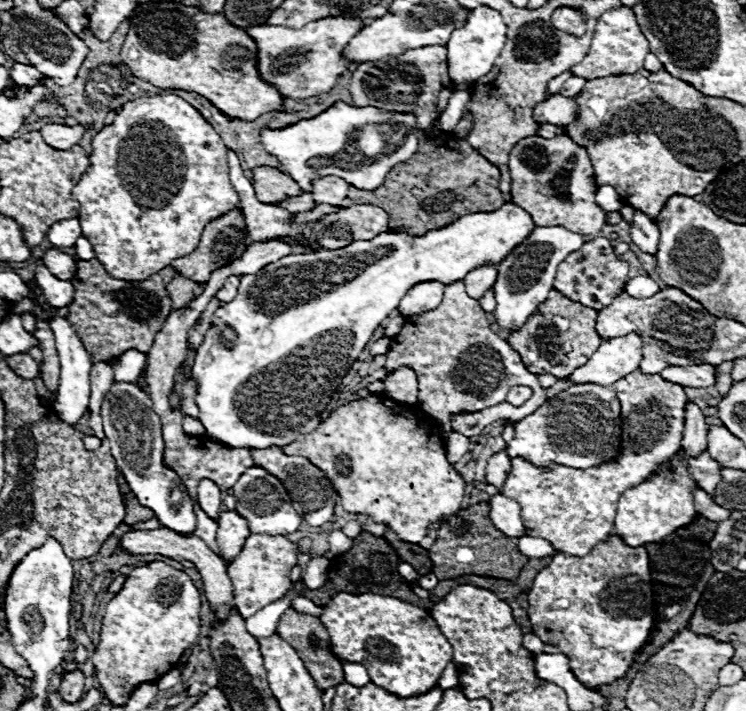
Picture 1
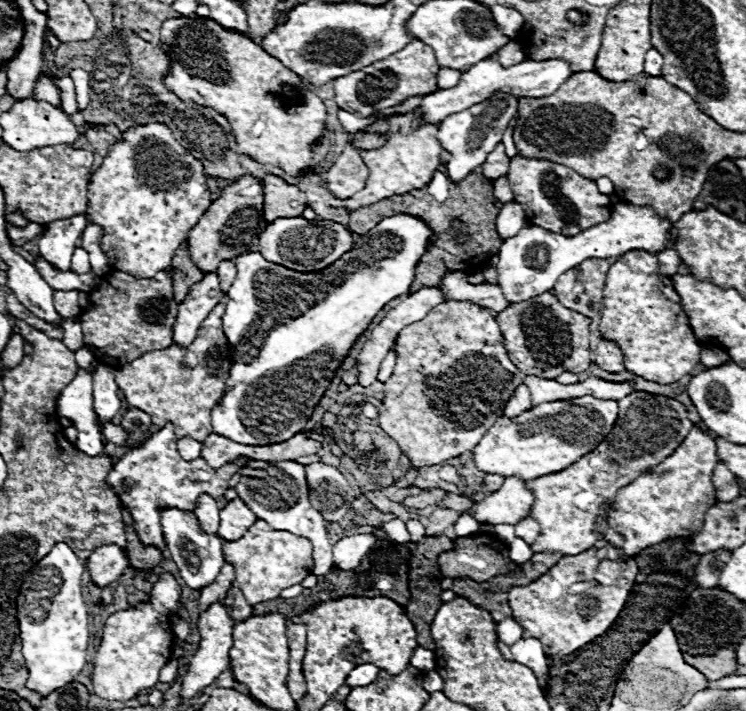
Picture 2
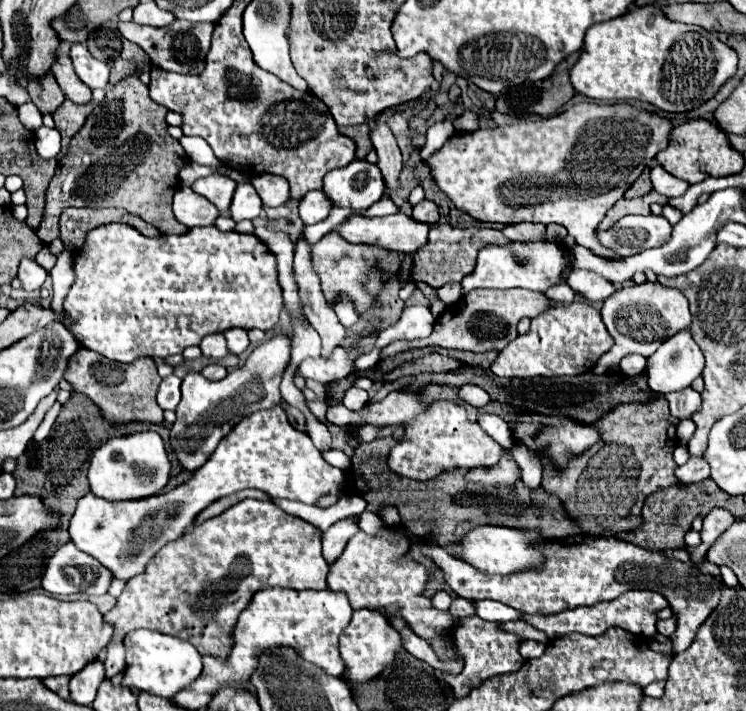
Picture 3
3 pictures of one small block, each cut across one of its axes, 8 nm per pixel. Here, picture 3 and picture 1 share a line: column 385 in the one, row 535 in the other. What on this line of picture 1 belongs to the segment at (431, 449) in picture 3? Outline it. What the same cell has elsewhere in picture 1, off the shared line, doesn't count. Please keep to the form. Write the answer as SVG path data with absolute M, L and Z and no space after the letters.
M370 394L364 400L354 400L340 406L310 434L302 434L292 444L286 444L282 452L290 456L306 456L306 460L310 460L316 468L322 468L322 472L326 472L326 476L332 480L346 512L368 514L376 522L388 524L404 542L418 544L426 536L430 522L450 520L452 526L460 524L454 514L464 498L466 482L446 460L446 444L438 424L432 422L418 404L398 404L386 396Z

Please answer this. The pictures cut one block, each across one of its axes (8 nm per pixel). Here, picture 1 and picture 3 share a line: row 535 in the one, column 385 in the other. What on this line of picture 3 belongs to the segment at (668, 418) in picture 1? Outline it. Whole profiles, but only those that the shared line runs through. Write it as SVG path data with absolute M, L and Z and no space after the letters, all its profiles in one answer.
M404 524L386 528L386 532L380 532L376 536L370 536L360 530L348 540L340 558L330 566L328 588L346 592L354 610L386 608L388 604L398 604L398 610L390 614L390 618L406 620L410 630L416 630L416 634L434 648L442 662L454 662L458 656L452 648L454 644L450 642L450 634L454 632L458 618L450 612L436 610L432 606L432 598L424 594L430 576L434 582L442 584L450 596L452 588L446 584L442 568L422 554L424 546L438 546L438 542L432 536L424 536L420 540L420 536L412 534Z

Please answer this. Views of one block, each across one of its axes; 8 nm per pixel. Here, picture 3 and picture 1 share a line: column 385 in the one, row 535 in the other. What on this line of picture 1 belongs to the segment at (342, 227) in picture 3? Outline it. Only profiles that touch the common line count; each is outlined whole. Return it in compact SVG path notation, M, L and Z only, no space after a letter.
M224 510L220 512L218 518L218 546L222 550L222 558L230 560L234 556L240 554L244 540L250 536L250 528L248 528L248 520L238 516L236 510Z

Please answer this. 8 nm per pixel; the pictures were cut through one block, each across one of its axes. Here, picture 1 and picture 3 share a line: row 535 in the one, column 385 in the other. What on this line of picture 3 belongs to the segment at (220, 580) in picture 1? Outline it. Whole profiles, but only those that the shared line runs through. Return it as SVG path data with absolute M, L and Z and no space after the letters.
M372 122L370 128L372 128L374 150L378 152L378 168L382 170L384 180L388 182L386 194L390 194L398 186L398 176L402 170L402 154L400 154L400 148L398 148L396 138L394 138L392 130L388 128L388 124Z

